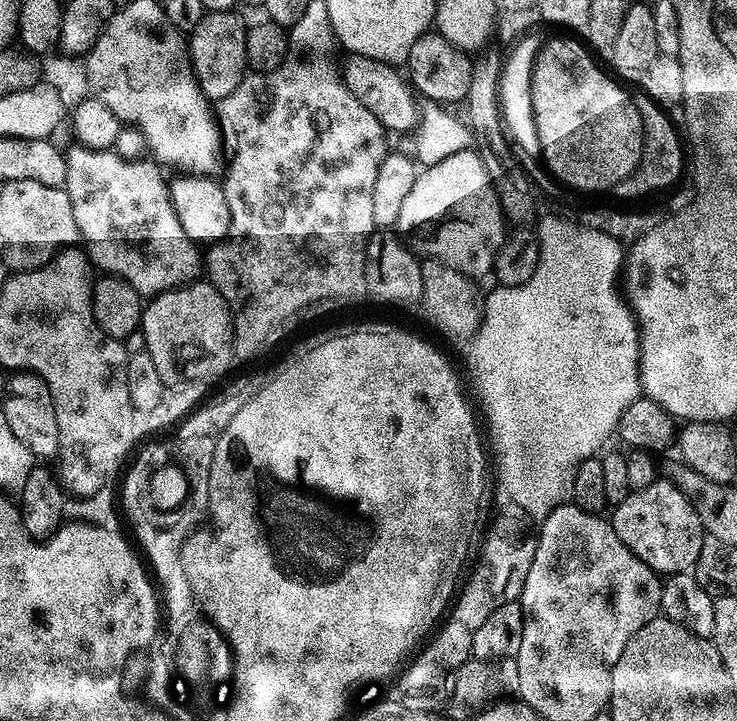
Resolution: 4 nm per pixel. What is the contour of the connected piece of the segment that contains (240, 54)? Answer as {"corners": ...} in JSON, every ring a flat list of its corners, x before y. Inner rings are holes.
{"corners":[[233,11,205,14,202,22,198,22,196,29,190,33,189,40,192,41,186,44,196,84,209,102,219,102,229,96,246,75,246,34,249,25,236,15]]}

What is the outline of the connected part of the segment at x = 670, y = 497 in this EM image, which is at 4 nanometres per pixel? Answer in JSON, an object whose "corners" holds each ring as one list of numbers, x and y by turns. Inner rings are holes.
{"corners":[[658,478,654,481,650,486,646,486,642,490,638,490,637,492,632,492,626,498,626,502,622,502,621,504,615,505,611,509,612,516,610,515,610,523,613,530,618,534,618,538,622,538,622,542,631,550,634,555,640,559,643,564,646,566,650,566,653,572,657,574,671,574,673,572,687,572,689,570,695,569,696,563,698,562,698,554,702,550,702,542,704,541,704,537,706,535,705,530,702,526,702,522,698,518,698,514,694,510,694,506,688,500,688,496,686,494,682,494,682,490,678,490,676,485,672,483,671,480,667,478]]}

